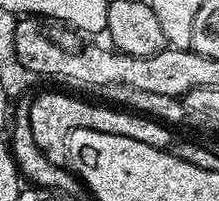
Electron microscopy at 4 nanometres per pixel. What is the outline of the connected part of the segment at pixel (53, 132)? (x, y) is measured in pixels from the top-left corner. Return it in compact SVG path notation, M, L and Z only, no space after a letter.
M43 92L40 94L39 97L34 97L34 99L31 100L31 109L29 110L29 126L33 126L33 138L37 141L37 146L41 146L41 154L45 154L45 158L49 158L49 162L57 162L58 164L63 164L65 160L65 141L68 136L71 136L76 132L77 130L98 130L98 128L123 128L123 132L139 132L139 138L137 142L145 142L149 146L155 147L157 144L163 144L167 150L170 150L175 153L175 155L179 156L183 160L186 156L191 156L191 148L187 148L187 145L190 144L191 140L187 138L179 138L178 140L175 140L175 136L173 133L170 132L169 129L166 128L163 124L158 124L155 120L150 120L147 116L134 116L131 112L122 112L119 108L106 108L103 104L90 104L87 100L78 100L75 96L66 96L63 92Z

